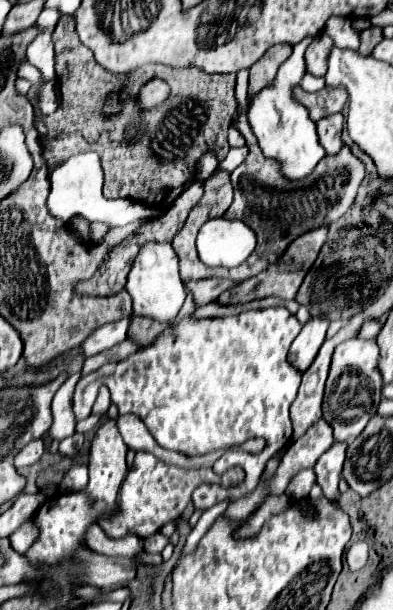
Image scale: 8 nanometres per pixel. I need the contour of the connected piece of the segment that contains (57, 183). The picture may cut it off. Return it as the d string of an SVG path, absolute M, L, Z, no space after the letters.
M80 153L74 157L68 157L66 161L54 163L54 169L50 171L50 191L66 191L66 193L50 193L48 197L48 209L54 217L60 217L64 221L70 221L74 215L82 215L88 221L104 221L108 225L120 227L128 225L138 219L154 219L162 213L162 209L148 207L144 203L132 201L132 199L104 199L102 195L102 167L96 153Z

